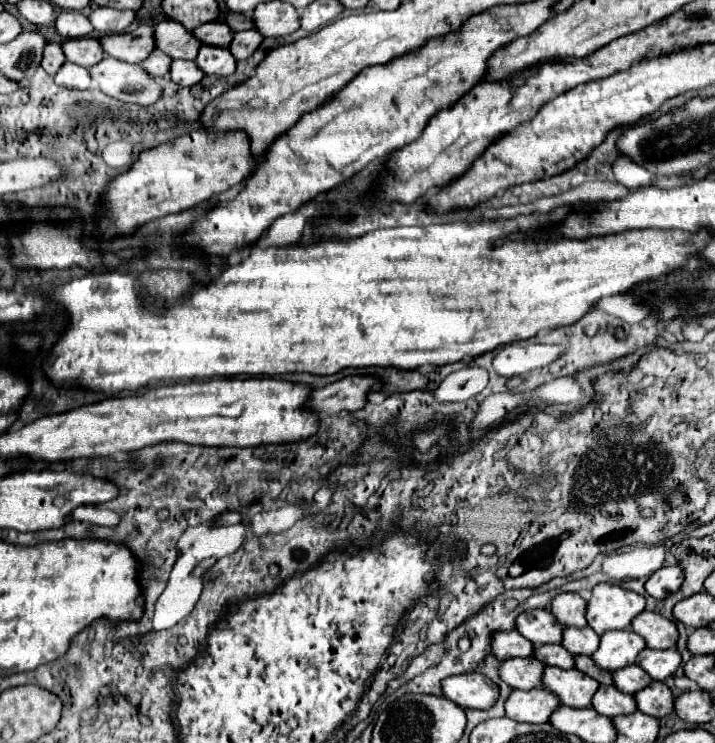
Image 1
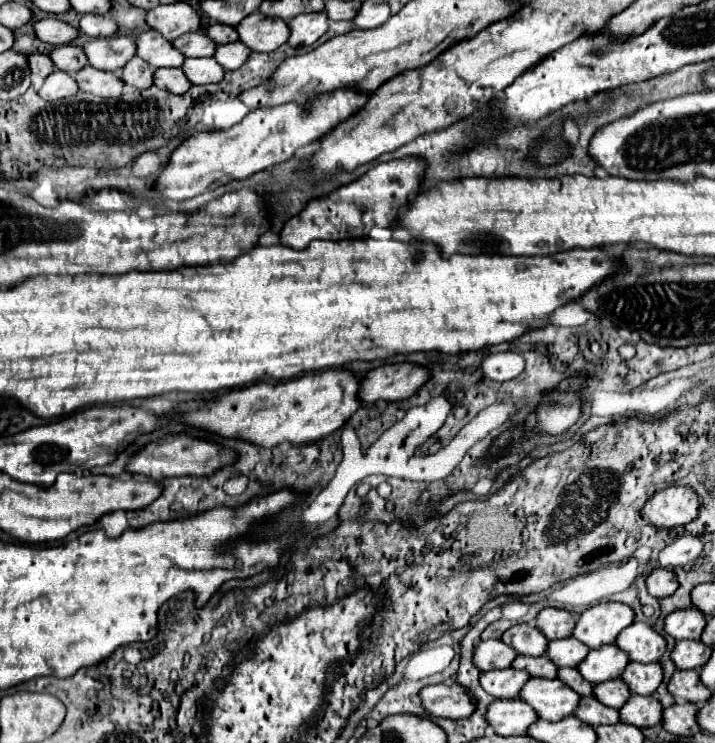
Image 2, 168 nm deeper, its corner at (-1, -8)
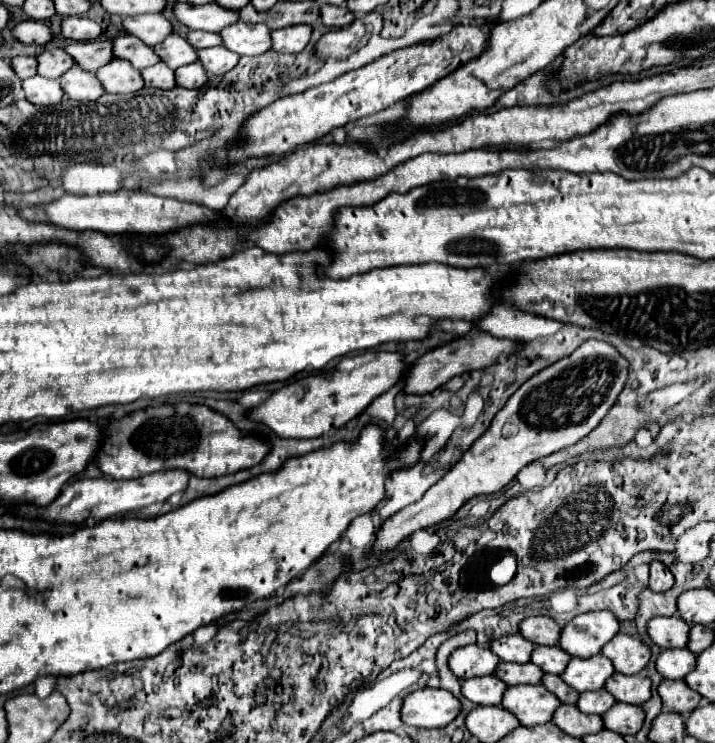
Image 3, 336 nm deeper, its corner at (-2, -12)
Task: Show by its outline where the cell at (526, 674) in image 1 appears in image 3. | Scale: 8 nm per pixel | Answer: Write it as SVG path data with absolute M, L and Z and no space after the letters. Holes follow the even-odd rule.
M483 676L483 678L469 678L463 682L463 696L479 706L497 706L503 700L507 684L497 676Z

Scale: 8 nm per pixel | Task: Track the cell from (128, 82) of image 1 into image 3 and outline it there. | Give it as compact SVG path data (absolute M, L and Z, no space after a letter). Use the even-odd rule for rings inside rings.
M79 66L65 72L65 76L61 76L59 82L61 82L61 86L65 88L65 94L71 100L91 102L91 100L97 100L105 94L105 88L101 86L99 78L93 72L87 72Z

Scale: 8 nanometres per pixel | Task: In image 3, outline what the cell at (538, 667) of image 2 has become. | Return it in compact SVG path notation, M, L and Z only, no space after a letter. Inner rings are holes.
M499 662L495 674L505 680L505 684L515 686L515 684L541 684L543 672L537 668L537 664L511 664L511 662Z

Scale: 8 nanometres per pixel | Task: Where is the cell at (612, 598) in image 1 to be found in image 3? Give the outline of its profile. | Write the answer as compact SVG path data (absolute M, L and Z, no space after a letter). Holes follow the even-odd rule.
M585 612L575 616L563 630L559 646L571 656L589 658L601 652L601 648L619 632L619 620L613 612Z

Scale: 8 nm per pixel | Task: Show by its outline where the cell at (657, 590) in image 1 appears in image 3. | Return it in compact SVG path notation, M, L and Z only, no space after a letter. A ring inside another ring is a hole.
M651 562L651 566L649 566L649 590L665 592L671 586L673 586L673 574L661 562Z

